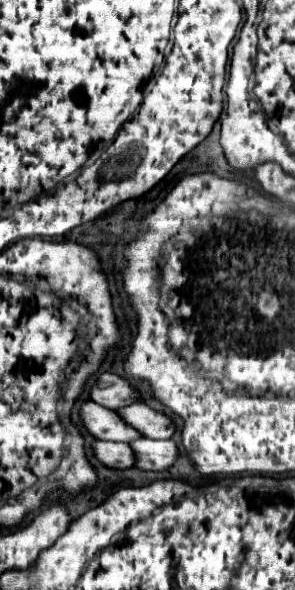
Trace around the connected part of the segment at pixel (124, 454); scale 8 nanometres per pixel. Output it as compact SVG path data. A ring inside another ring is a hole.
M98 441L94 443L96 457L112 469L130 469L136 463L136 457L128 443L112 443L112 441Z

